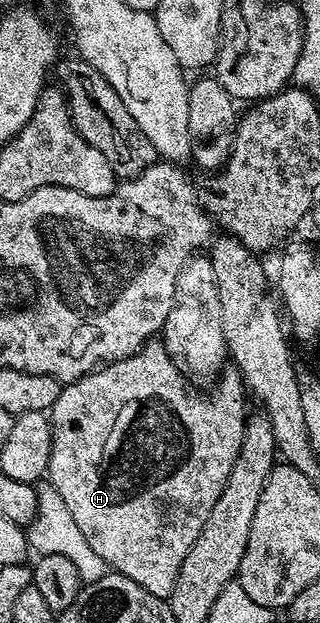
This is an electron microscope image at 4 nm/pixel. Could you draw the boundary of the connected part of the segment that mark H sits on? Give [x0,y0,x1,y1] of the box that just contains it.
[46,339,249,599]

